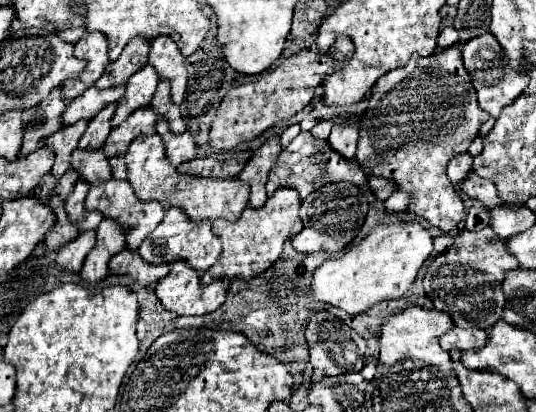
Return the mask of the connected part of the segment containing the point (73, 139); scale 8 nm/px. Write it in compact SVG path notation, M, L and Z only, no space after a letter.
M78 121L70 127L62 127L58 133L48 137L46 145L52 147L54 153L56 153L56 161L54 161L54 167L52 167L54 177L60 177L62 173L66 173L70 169L70 153L76 149L86 127L88 127L88 121Z

